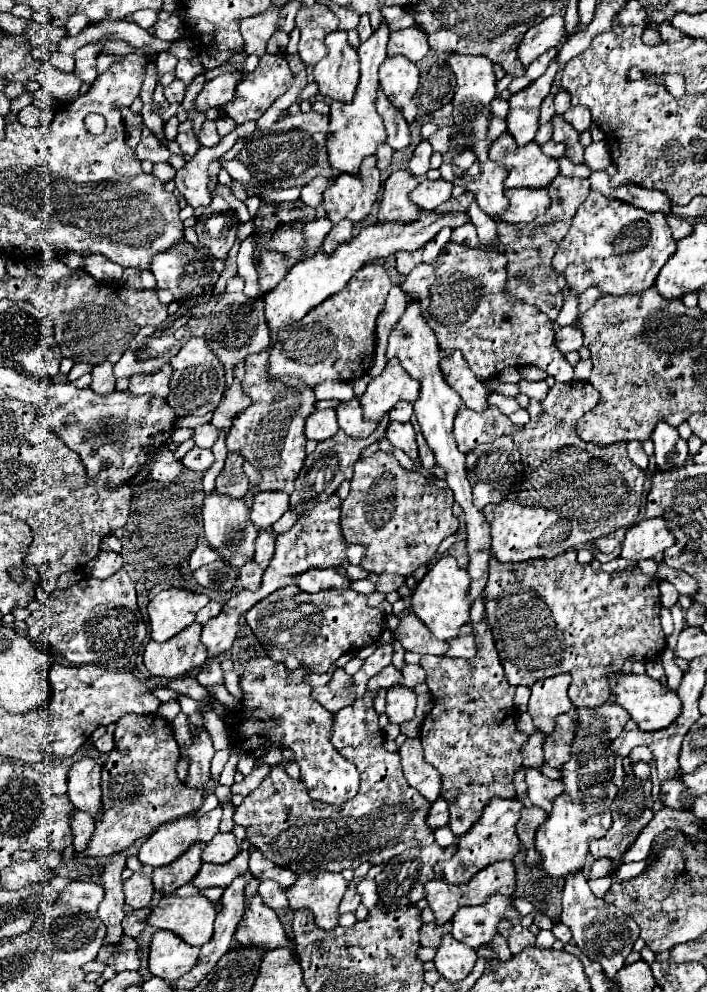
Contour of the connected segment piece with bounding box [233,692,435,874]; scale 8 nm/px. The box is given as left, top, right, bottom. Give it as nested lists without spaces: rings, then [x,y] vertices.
[[[375,692],[365,694],[361,700],[355,700],[353,706],[347,706],[333,714],[331,744],[335,744],[335,750],[343,754],[351,764],[355,764],[361,774],[361,788],[353,800],[337,806],[311,800],[307,794],[307,788],[285,772],[285,762],[279,762],[277,766],[271,768],[269,776],[251,794],[245,796],[241,806],[235,808],[235,816],[233,816],[235,824],[247,830],[247,840],[255,848],[259,848],[267,860],[275,862],[277,866],[289,868],[295,874],[305,874],[305,872],[311,874],[321,870],[341,872],[345,868],[355,870],[361,862],[383,864],[411,846],[429,846],[435,842],[433,830],[427,826],[427,814],[429,814],[431,802],[407,784],[401,772],[399,754],[389,754],[385,750],[383,746],[385,732],[377,722],[377,712],[373,710],[373,698],[375,698]]]

